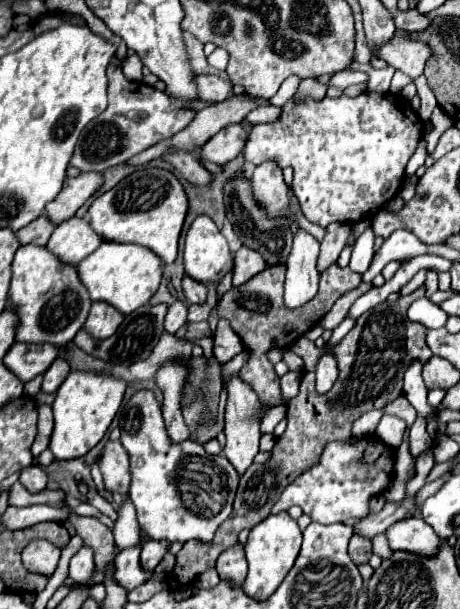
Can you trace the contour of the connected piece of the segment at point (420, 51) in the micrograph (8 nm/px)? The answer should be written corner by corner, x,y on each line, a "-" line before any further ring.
394,35
390,43
386,43
378,51
378,57
406,73
412,81
416,81
424,71
426,59
430,57
430,49
420,41

